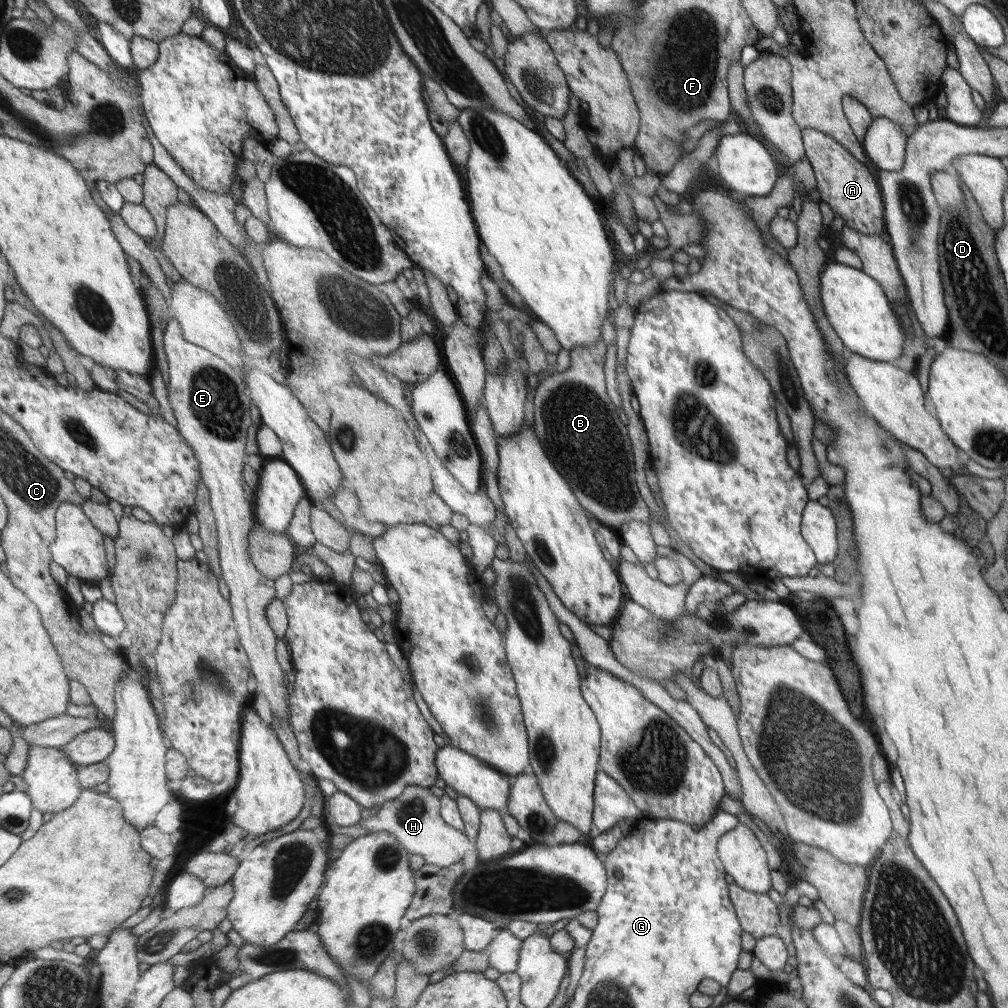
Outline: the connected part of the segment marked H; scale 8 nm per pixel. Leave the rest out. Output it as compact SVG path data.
M407 786L401 796L382 804L376 816L370 815L358 823L369 833L391 834L409 854L419 855L425 863L436 867L453 865L473 852L473 846L463 832L455 830L441 817L441 799L421 786Z

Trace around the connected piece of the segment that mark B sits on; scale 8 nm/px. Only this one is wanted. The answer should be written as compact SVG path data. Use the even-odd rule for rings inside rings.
M598 338L590 346L575 346L569 351L569 368L561 372L551 372L533 392L533 428L543 452L569 485L577 502L593 514L600 525L619 531L629 521L649 523L649 510L641 500L633 480L633 456L625 426L619 422L617 412L609 398L605 396L603 382L603 360L605 344Z

